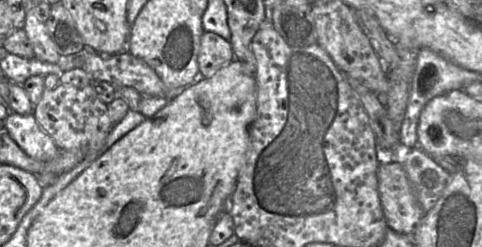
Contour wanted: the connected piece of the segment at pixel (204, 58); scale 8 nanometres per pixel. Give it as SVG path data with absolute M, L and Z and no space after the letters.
M203 32L198 51L198 69L201 78L212 77L220 68L234 59L228 40L212 32Z

